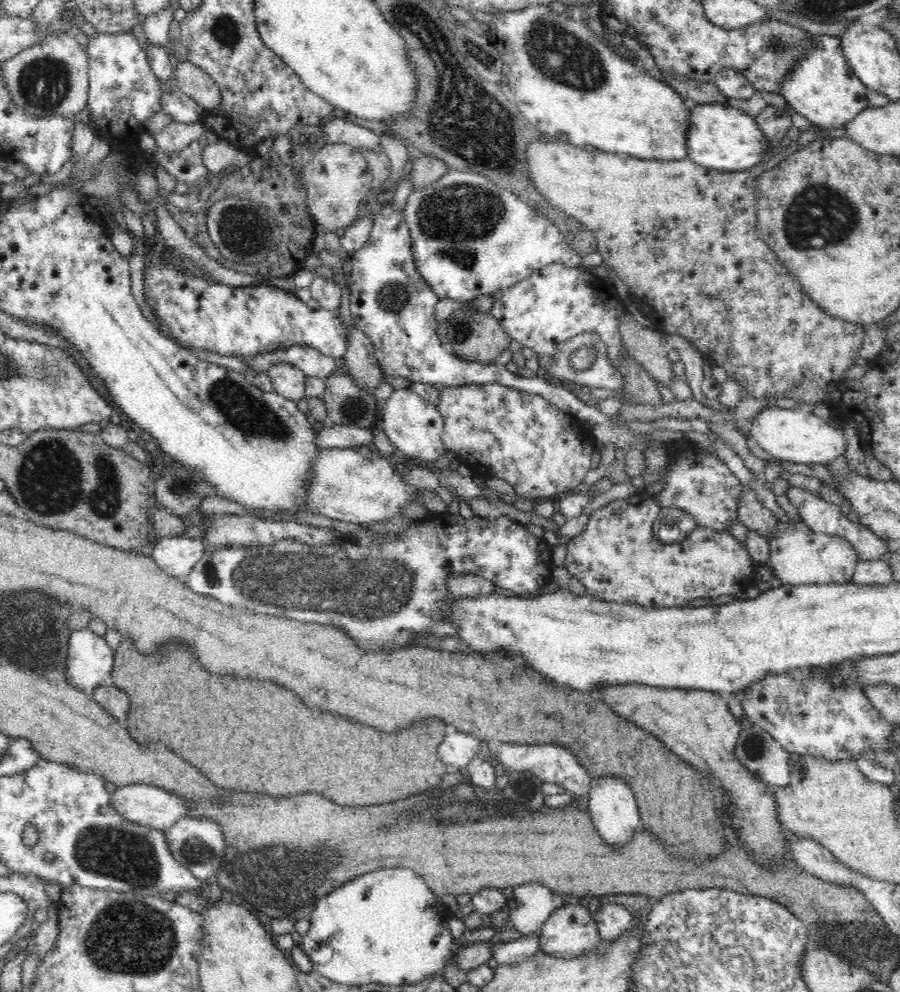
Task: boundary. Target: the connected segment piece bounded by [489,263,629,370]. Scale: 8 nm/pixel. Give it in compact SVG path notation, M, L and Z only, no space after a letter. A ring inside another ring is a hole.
M552 263L532 272L528 278L502 290L490 314L510 339L531 348L540 361L550 361L563 345L585 332L598 334L608 348L608 359L615 368L626 364L627 349L619 325L625 311L623 300L607 277L598 278L589 269Z

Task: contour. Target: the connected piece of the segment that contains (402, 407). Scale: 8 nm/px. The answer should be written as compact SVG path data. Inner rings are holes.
M396 390L384 403L382 410L383 430L388 438L397 447L398 455L412 463L435 461L444 463L448 449L442 442L444 419L438 411L438 407L430 401L426 401L420 395L410 390Z

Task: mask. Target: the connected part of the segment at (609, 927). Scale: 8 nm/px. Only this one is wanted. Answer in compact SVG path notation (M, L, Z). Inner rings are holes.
M602 903L595 916L599 936L606 943L614 943L621 938L634 922L633 914L621 904Z

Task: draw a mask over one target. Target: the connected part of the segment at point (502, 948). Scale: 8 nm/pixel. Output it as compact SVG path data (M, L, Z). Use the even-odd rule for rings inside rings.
M535 933L533 936L521 937L512 942L496 943L493 946L493 957L498 964L516 966L524 960L530 960L539 950L540 936Z

